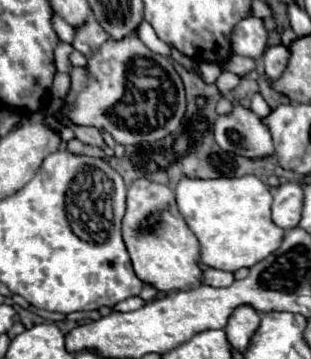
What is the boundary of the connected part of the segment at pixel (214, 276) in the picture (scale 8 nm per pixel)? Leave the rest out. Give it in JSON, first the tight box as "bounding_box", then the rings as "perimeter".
{"bounding_box":[202,268,234,286],"perimeter":[[[206,268],[202,272],[202,284],[208,284],[208,286],[230,286],[230,282],[234,282],[234,276],[230,272],[216,270],[216,268]]]}

